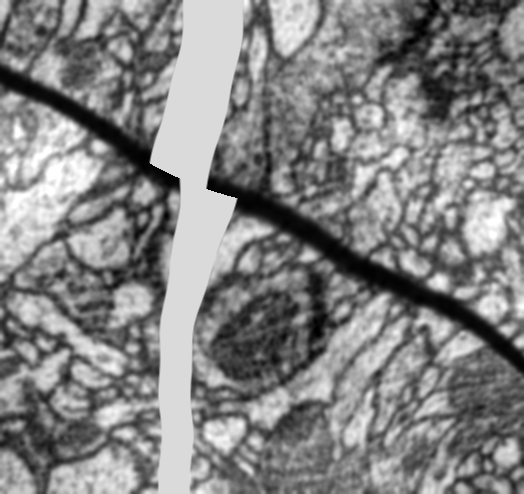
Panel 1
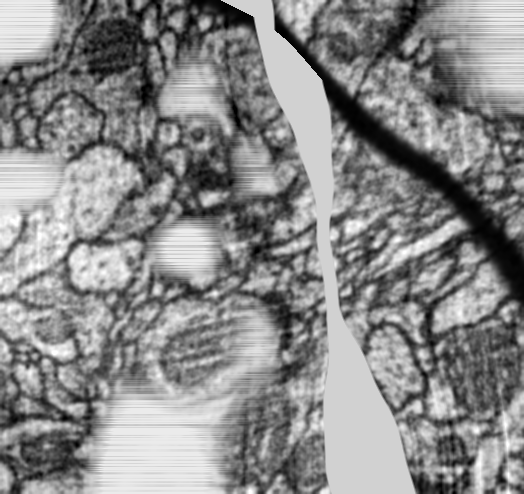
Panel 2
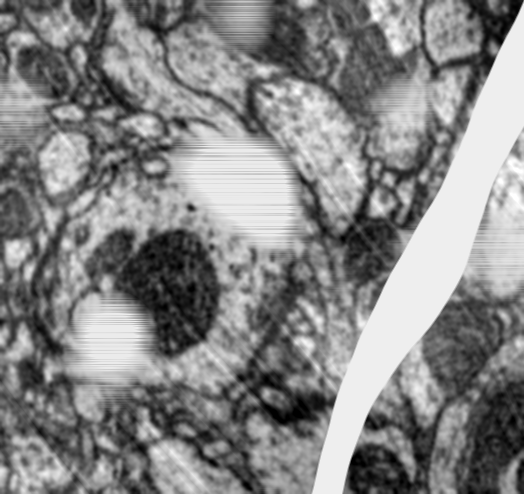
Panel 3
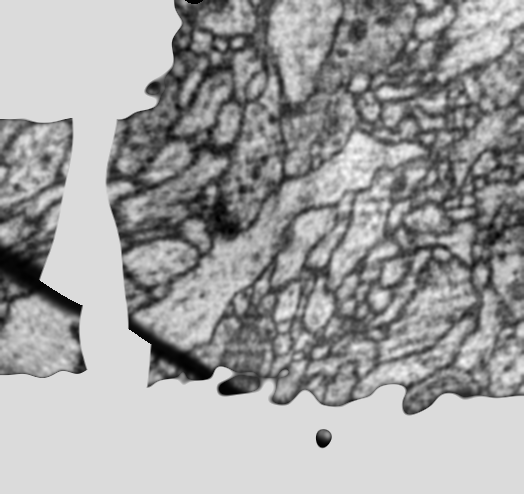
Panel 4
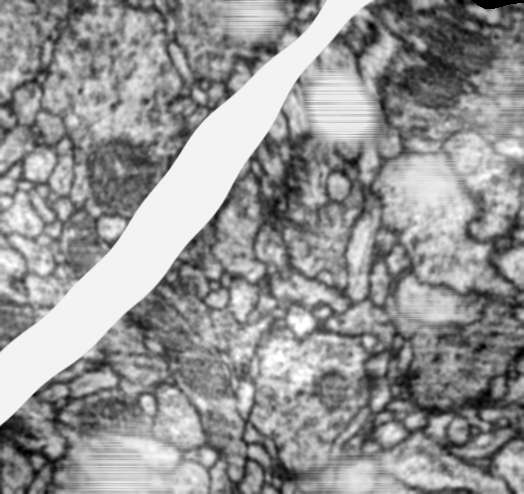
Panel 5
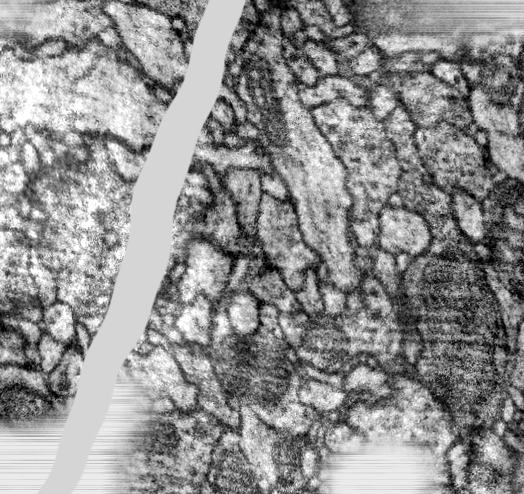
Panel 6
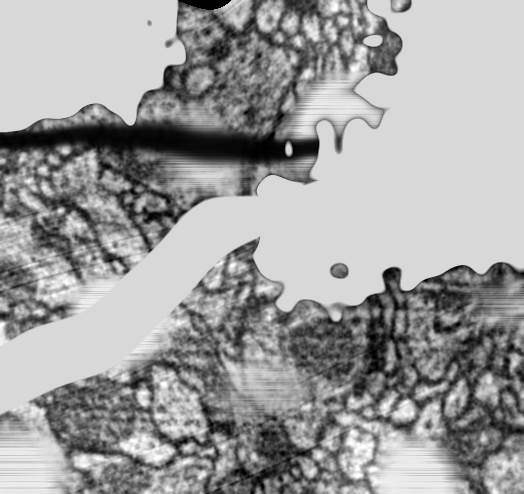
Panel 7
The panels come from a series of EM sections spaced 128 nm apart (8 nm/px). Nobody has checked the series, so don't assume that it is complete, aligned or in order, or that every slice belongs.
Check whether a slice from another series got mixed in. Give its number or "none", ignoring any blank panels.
3

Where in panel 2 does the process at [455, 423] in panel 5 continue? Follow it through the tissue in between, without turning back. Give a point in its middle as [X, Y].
[24, 372]

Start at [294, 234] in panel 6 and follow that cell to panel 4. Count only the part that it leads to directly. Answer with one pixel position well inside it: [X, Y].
[304, 232]

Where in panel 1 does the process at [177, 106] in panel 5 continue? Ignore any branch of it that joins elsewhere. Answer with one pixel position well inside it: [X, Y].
[371, 117]

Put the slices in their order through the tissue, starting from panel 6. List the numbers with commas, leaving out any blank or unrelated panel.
6, 4, 1, 2, 7, 5

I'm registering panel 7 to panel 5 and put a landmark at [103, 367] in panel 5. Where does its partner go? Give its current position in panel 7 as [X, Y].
[68, 293]

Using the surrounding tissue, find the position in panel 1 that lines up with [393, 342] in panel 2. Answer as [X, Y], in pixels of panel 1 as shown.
[416, 358]

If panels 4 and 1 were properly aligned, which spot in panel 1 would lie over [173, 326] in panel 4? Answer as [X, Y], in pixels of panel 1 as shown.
[129, 305]

